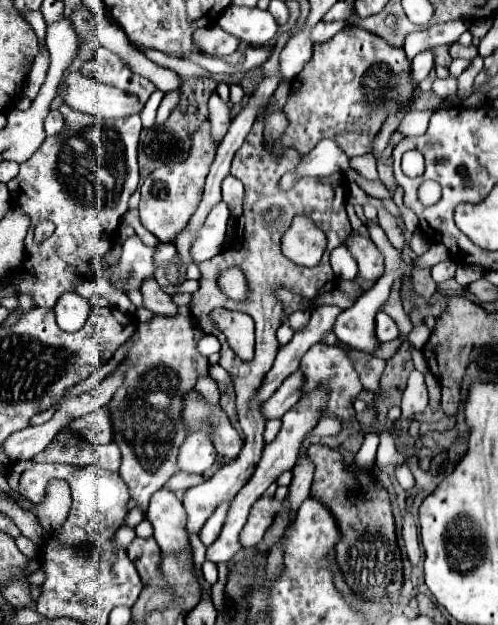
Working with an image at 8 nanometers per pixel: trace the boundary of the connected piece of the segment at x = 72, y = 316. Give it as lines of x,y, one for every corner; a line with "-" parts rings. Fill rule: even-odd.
64,293
58,299
54,313
56,313
56,321
60,329
78,331
90,315
90,303
78,293

